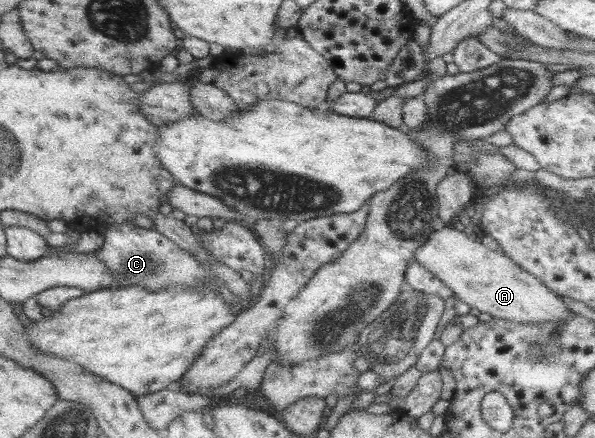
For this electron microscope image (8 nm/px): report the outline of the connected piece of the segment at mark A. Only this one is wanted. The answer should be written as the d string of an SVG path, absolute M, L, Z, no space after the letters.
M451 224L435 231L414 251L413 260L438 277L454 296L478 309L483 317L513 320L522 324L551 322L557 329L572 313L559 294L517 265L507 254L488 249L479 238L457 231Z

